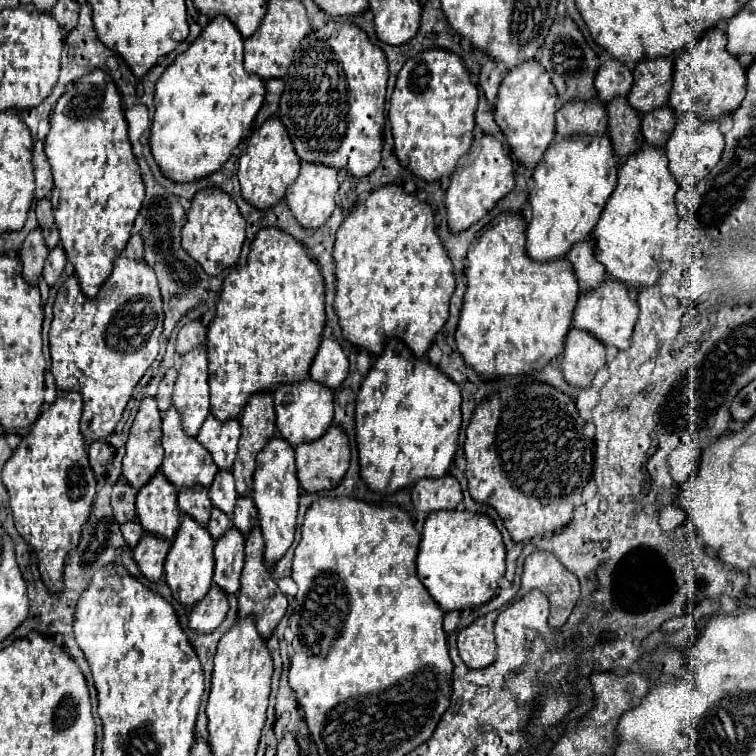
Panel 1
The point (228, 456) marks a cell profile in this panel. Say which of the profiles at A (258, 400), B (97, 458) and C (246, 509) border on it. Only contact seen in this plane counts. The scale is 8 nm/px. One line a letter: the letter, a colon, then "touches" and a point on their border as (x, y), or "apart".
A: touches (238, 444)
B: apart
C: apart

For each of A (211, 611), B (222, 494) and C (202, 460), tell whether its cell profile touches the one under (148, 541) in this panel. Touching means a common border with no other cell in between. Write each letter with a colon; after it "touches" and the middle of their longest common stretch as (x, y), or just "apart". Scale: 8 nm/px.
A: apart
B: apart
C: apart

